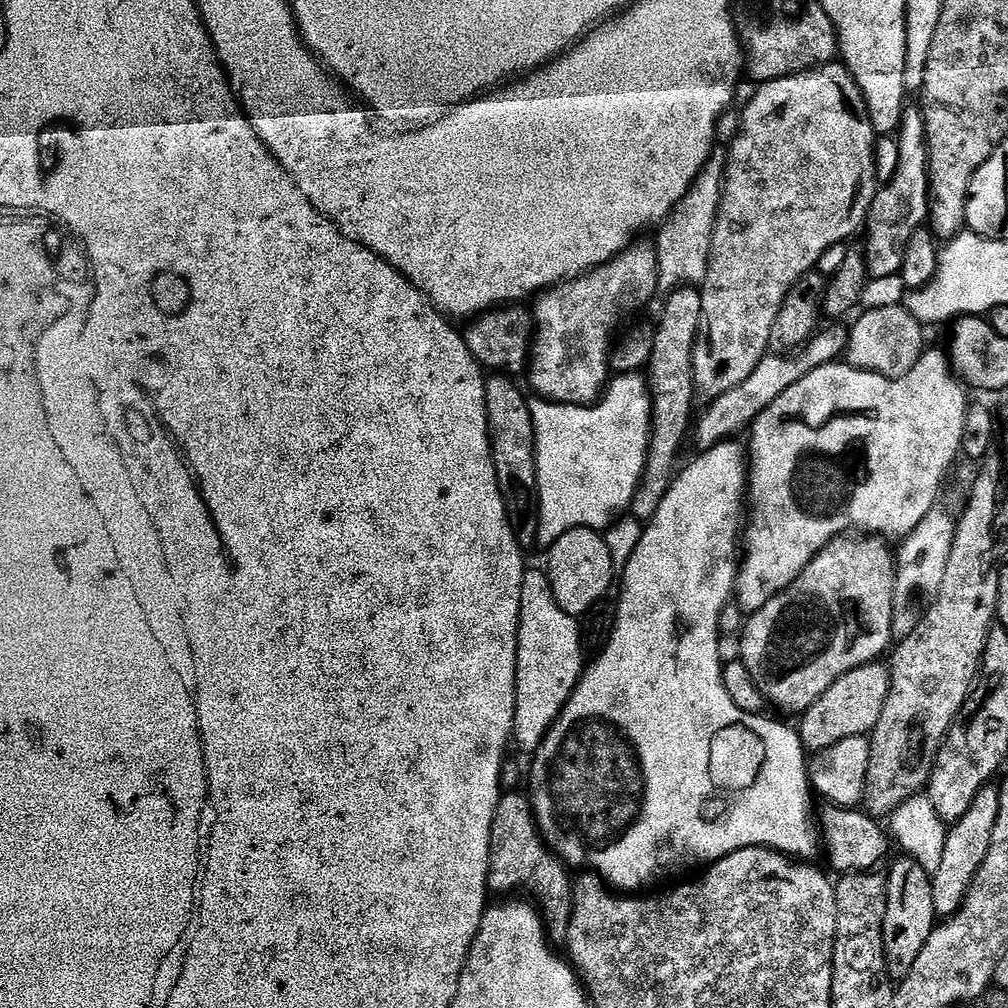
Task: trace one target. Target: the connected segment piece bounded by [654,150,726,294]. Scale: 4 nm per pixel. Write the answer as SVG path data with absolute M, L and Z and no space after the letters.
M720 150L713 151L706 166L701 170L696 183L674 209L672 215L659 229L660 237L655 237L659 291L667 294L689 286L703 285L708 273L708 259L712 253L712 235L716 229L716 219L720 213L720 199L724 197L724 178L726 175L726 156Z

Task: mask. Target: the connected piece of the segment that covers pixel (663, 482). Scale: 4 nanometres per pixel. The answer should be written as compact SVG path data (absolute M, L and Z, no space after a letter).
M684 290L669 300L672 300L668 304L669 316L662 317L660 324L655 325L653 354L646 367L646 383L652 398L652 434L648 445L648 463L644 465L644 476L640 479L640 487L636 489L630 509L631 515L641 522L652 520L658 506L662 506L662 498L666 498L678 472L676 459L680 456L684 435L687 432L689 435L694 420L692 355L700 334L700 293Z

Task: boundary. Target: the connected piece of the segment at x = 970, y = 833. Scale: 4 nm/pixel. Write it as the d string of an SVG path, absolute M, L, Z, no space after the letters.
M995 783L987 784L985 788L978 790L974 802L970 802L970 810L966 810L960 821L947 829L942 862L939 863L937 872L930 876L932 905L937 917L951 918L964 905L982 862L986 862L986 854L990 854L990 838L994 838L999 809L999 787Z

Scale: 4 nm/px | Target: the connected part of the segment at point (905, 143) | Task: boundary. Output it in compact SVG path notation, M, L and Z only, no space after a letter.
M908 106L904 109L904 118L900 121L898 133L898 168L889 184L881 187L868 207L866 233L868 244L863 245L868 274L874 280L890 280L899 277L903 266L903 254L906 251L911 236L928 224L928 137L924 134L924 114L919 107Z

